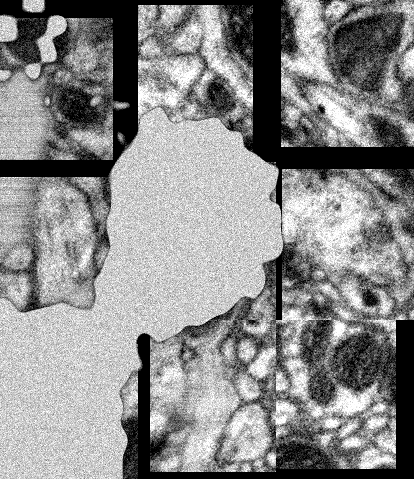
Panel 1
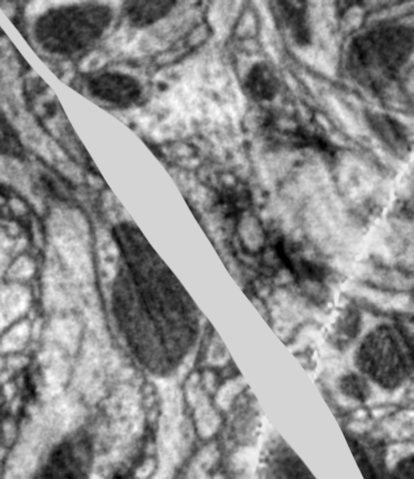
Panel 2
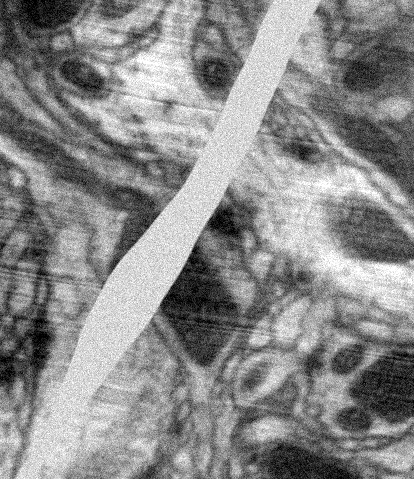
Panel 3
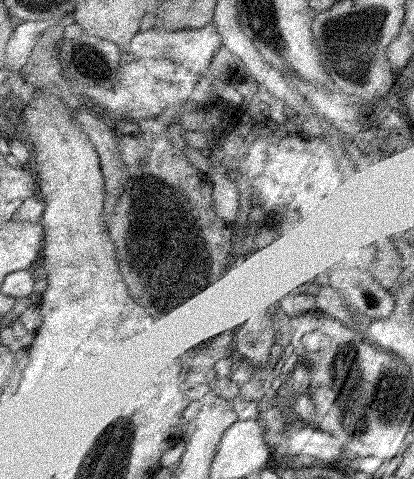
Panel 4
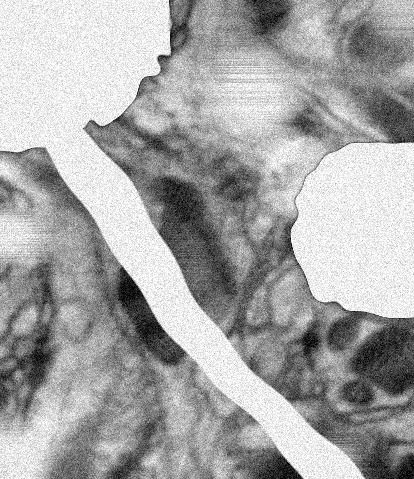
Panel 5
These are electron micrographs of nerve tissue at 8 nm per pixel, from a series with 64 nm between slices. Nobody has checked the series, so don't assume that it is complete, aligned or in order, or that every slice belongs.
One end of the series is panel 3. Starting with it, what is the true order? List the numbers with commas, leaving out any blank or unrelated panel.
3, 5, 2, 1, 4

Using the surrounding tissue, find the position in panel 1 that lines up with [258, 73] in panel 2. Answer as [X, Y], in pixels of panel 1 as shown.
[210, 86]

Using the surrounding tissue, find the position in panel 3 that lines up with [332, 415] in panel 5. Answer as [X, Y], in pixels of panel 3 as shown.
[326, 437]

